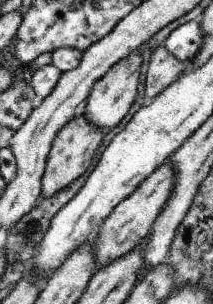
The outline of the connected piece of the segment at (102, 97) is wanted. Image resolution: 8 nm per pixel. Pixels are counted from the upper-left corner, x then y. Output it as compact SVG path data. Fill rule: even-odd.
M132 51L128 57L122 57L120 61L114 63L98 81L93 83L87 95L86 103L80 110L81 113L85 113L86 117L84 119L88 123L92 123L94 127L108 132L122 121L122 117L126 115L126 111L128 111L135 100L141 63L142 57L140 53Z

